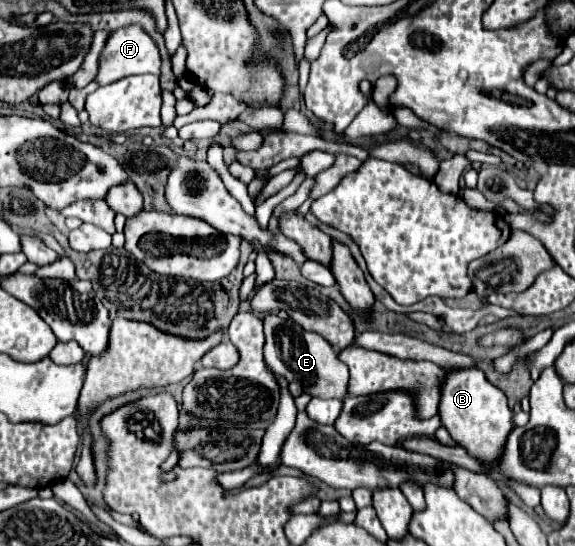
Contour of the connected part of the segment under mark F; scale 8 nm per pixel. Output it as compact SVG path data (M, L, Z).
M129 25L109 33L109 39L105 41L105 47L99 55L99 69L95 75L95 83L109 85L117 79L123 79L129 75L141 75L141 73L159 75L159 69L161 69L161 57L153 39L139 25Z

